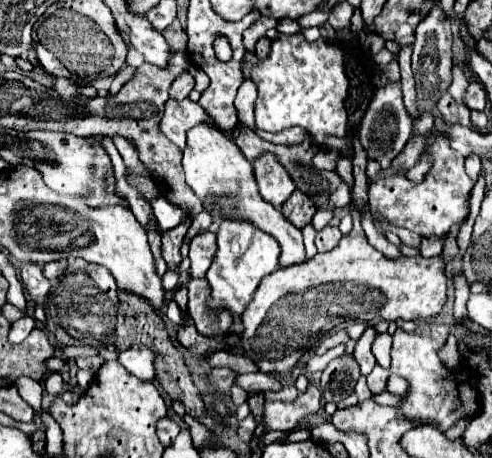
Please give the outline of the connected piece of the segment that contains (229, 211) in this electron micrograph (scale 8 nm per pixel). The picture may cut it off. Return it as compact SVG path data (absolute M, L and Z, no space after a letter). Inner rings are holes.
M199 124L187 132L187 146L183 150L183 170L187 184L191 190L203 200L205 210L213 216L213 220L221 220L223 216L227 218L241 218L253 222L257 228L263 232L271 234L279 246L281 246L281 256L279 264L293 266L299 262L305 262L305 248L303 248L303 236L297 226L293 226L281 210L277 210L273 204L265 202L259 196L257 182L253 176L253 166L243 158L241 150L235 146L235 142L223 138L217 130L211 130L207 124Z

